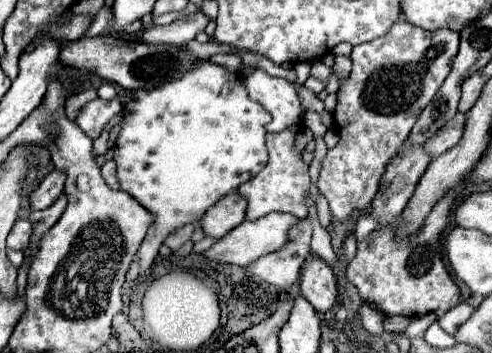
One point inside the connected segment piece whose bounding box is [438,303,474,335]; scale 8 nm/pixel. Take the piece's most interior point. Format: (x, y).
(451, 320)

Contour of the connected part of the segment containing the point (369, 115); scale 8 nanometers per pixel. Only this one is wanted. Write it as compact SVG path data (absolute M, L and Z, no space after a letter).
M398 21L392 25L392 29L386 35L374 41L356 45L352 49L352 55L350 55L352 73L350 73L350 79L338 91L338 105L334 111L334 127L340 141L334 149L326 153L322 161L320 177L316 183L320 193L328 199L334 219L346 221L354 209L362 211L370 207L380 187L380 179L386 171L386 165L398 153L400 145L406 141L408 133L412 131L418 115L432 101L438 87L448 77L452 59L458 53L458 41L460 41L460 35L450 29L426 31L426 29L408 25L404 21Z

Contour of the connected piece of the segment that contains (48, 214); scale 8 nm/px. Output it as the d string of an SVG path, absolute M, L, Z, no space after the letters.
M60 195L60 199L58 199L52 207L48 207L48 209L44 209L44 211L32 211L32 213L28 215L28 221L30 221L32 227L34 227L34 233L32 233L32 243L34 243L32 253L36 253L38 241L40 241L42 235L60 219L60 215L64 213L64 209L66 209L66 195Z

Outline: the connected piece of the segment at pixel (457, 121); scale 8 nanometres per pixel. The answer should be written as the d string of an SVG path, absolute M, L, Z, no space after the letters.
M458 113L454 119L450 119L442 129L438 129L426 143L424 143L424 149L430 157L438 157L442 153L446 153L448 149L452 149L460 139L462 139L462 133L464 133L464 121L466 121L466 115Z

